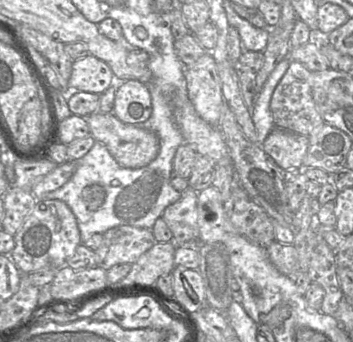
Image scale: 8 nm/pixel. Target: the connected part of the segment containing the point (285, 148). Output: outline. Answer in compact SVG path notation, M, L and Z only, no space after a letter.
M273 128L261 147L283 169L303 168L308 149L308 136Z

